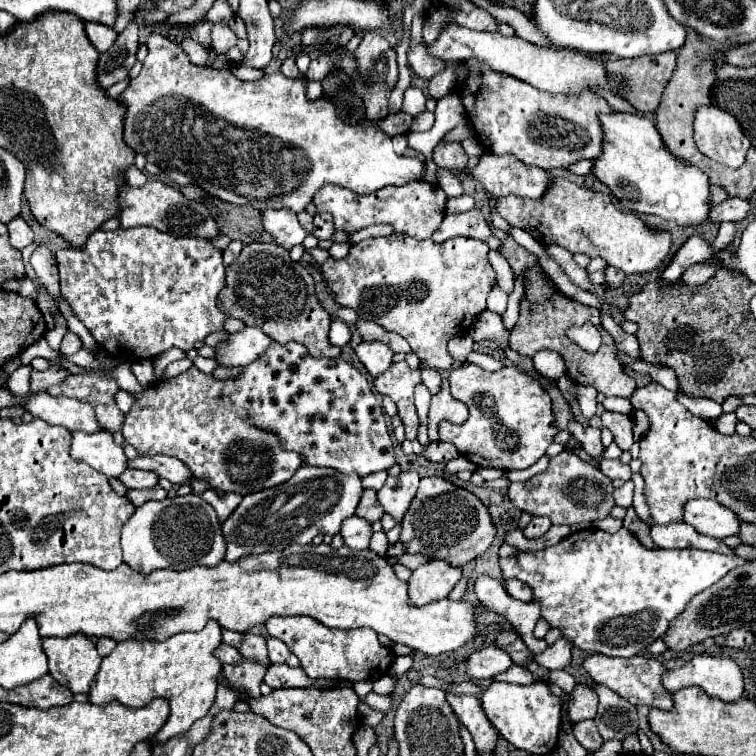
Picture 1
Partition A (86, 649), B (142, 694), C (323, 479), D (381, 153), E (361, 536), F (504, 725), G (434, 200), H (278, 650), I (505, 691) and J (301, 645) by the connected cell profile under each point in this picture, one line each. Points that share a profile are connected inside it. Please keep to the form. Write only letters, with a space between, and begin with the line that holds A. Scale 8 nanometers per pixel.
A
B
C
D
E
F I
G
H
J

